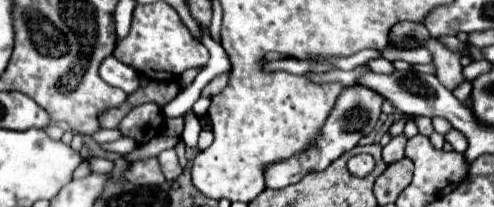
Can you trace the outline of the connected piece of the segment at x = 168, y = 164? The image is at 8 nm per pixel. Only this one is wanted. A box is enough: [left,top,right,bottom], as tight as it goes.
[161,149,181,181]

